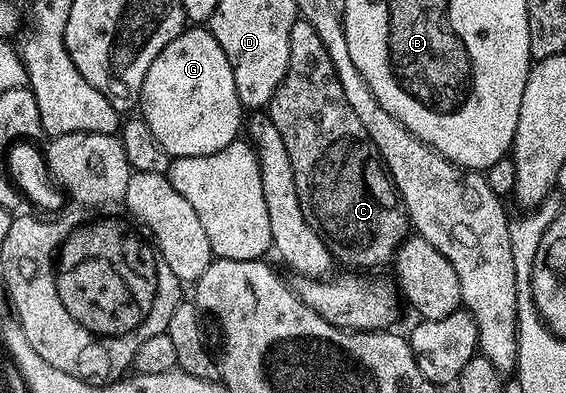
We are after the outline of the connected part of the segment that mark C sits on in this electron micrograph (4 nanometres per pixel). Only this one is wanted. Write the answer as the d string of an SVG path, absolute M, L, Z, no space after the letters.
M297 19L290 30L290 62L288 73L266 105L266 115L278 126L286 154L290 154L290 166L294 166L294 186L298 190L298 202L314 230L324 239L324 245L332 251L337 261L357 264L360 270L376 270L379 264L393 259L400 243L410 235L410 221L404 202L396 191L384 160L378 154L370 134L358 122L358 114L350 110L346 94L342 94L342 82L338 82L334 62L318 38L318 30L310 22Z

